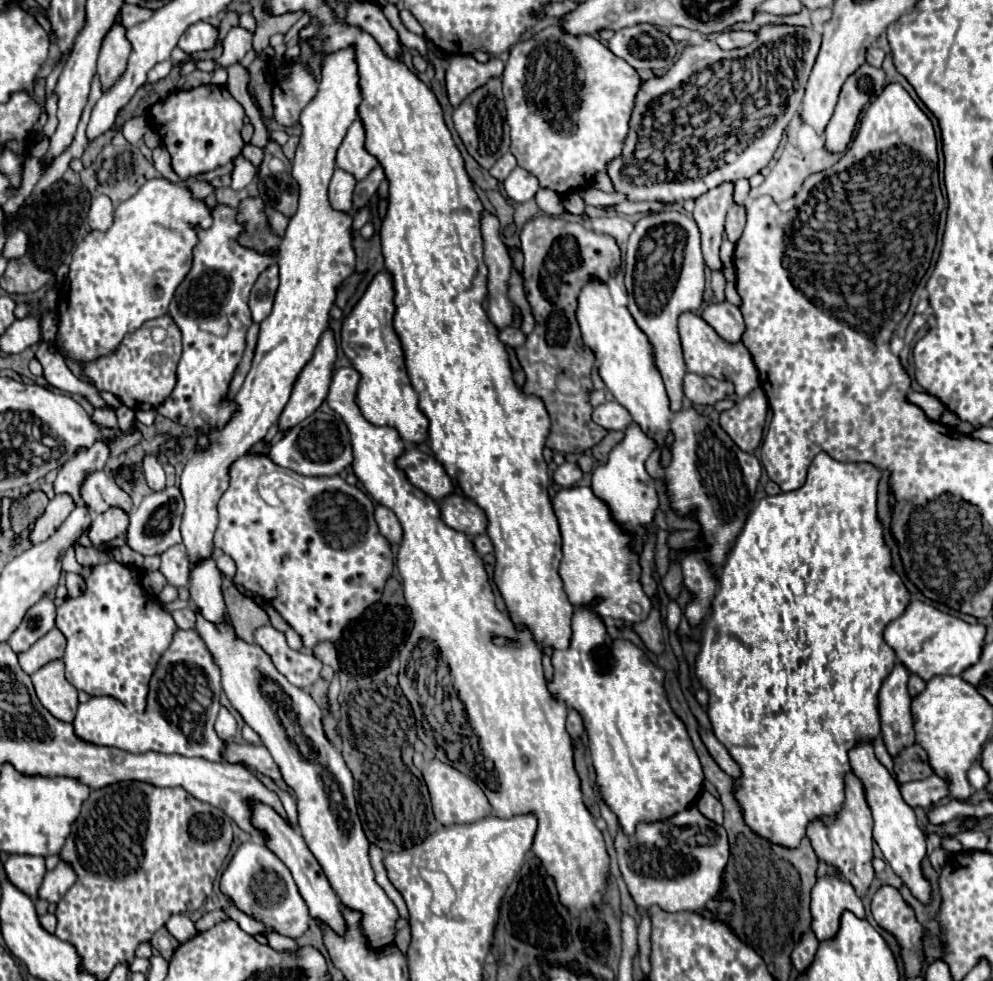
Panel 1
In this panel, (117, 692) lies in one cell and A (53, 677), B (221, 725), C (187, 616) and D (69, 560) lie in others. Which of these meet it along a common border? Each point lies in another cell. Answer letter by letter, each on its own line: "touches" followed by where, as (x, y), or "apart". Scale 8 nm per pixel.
A: touches (66, 677)
B: apart
C: touches (175, 621)
D: touches (88, 574)

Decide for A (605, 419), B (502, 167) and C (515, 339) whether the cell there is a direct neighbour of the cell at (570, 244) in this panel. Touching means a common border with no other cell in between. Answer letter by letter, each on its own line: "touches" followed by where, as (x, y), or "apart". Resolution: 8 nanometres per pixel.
A: touches (596, 422)
B: apart
C: touches (522, 344)

